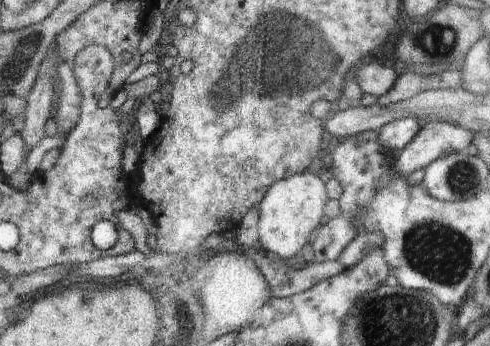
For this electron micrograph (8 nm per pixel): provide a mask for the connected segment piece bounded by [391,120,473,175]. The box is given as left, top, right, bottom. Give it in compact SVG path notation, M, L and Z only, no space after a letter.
M431 120L401 151L393 155L393 175L409 175L412 171L424 169L443 153L467 151L472 139L473 132L449 122Z

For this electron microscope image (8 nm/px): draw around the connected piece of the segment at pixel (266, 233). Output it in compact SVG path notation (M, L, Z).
M309 171L294 173L271 184L258 205L260 211L257 228L262 248L286 260L301 252L320 225L328 200L325 183L320 175Z

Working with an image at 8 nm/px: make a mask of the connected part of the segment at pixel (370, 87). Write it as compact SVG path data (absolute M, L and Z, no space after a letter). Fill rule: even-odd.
M373 59L359 65L354 76L363 93L377 97L386 94L398 78L391 61L377 62Z

